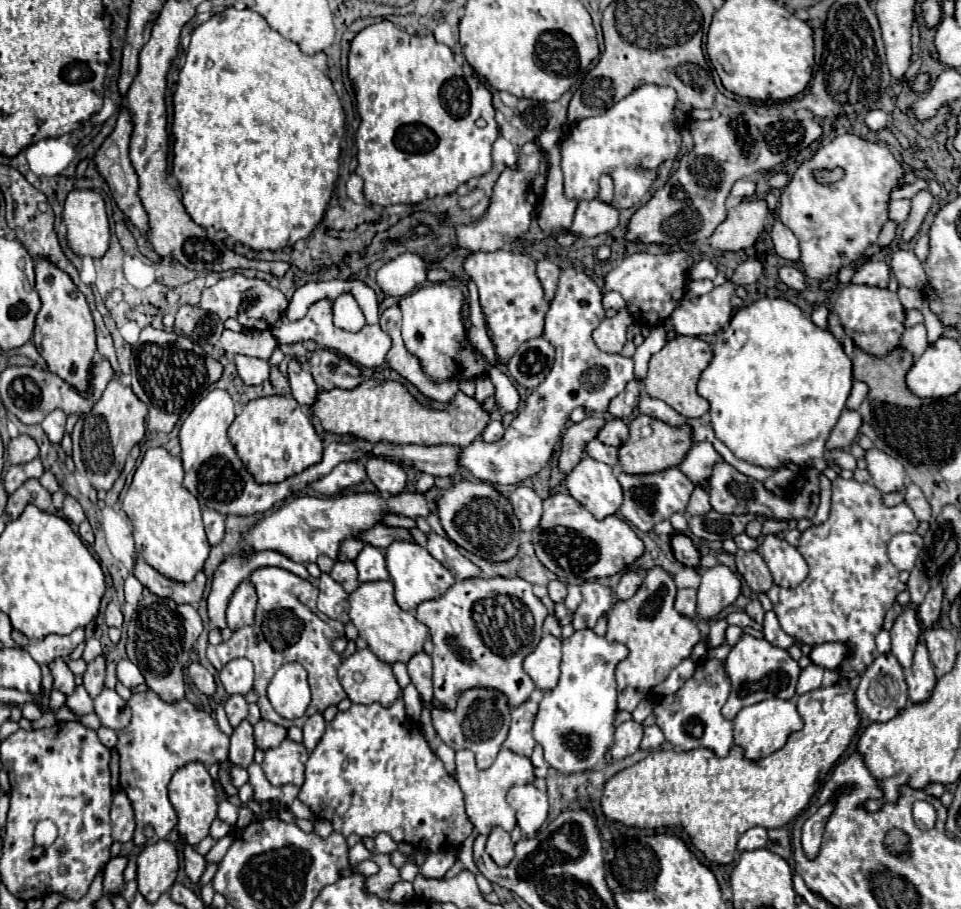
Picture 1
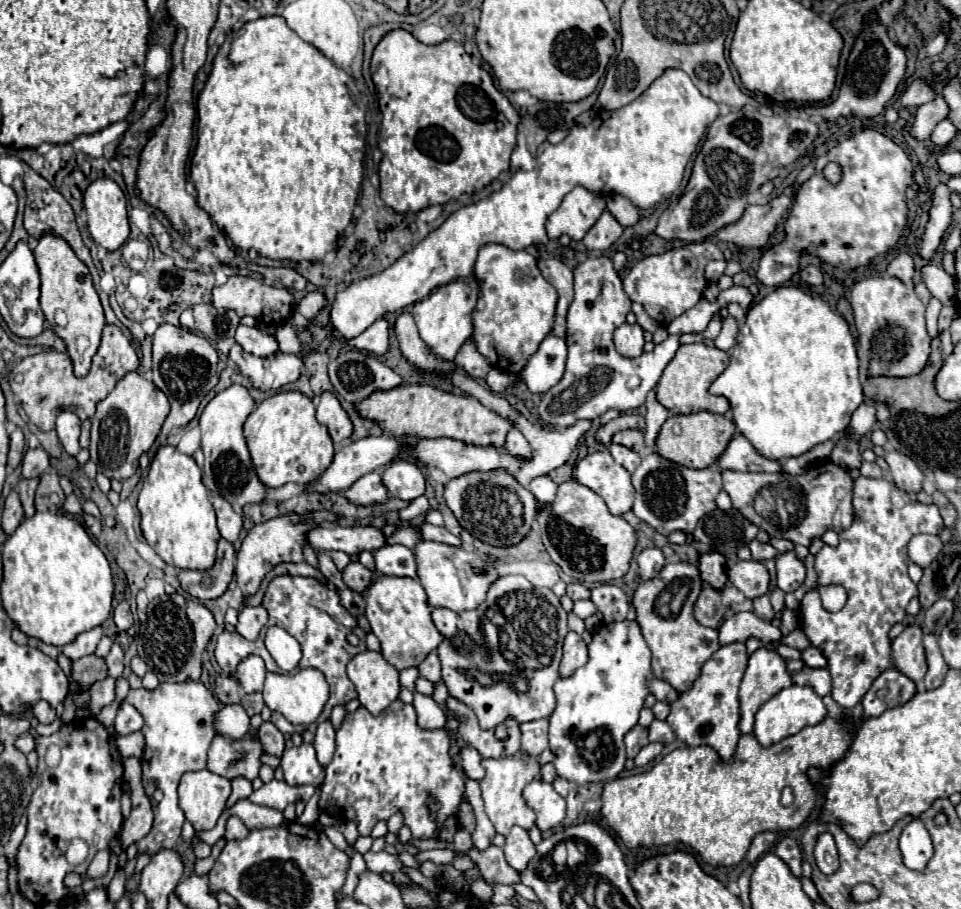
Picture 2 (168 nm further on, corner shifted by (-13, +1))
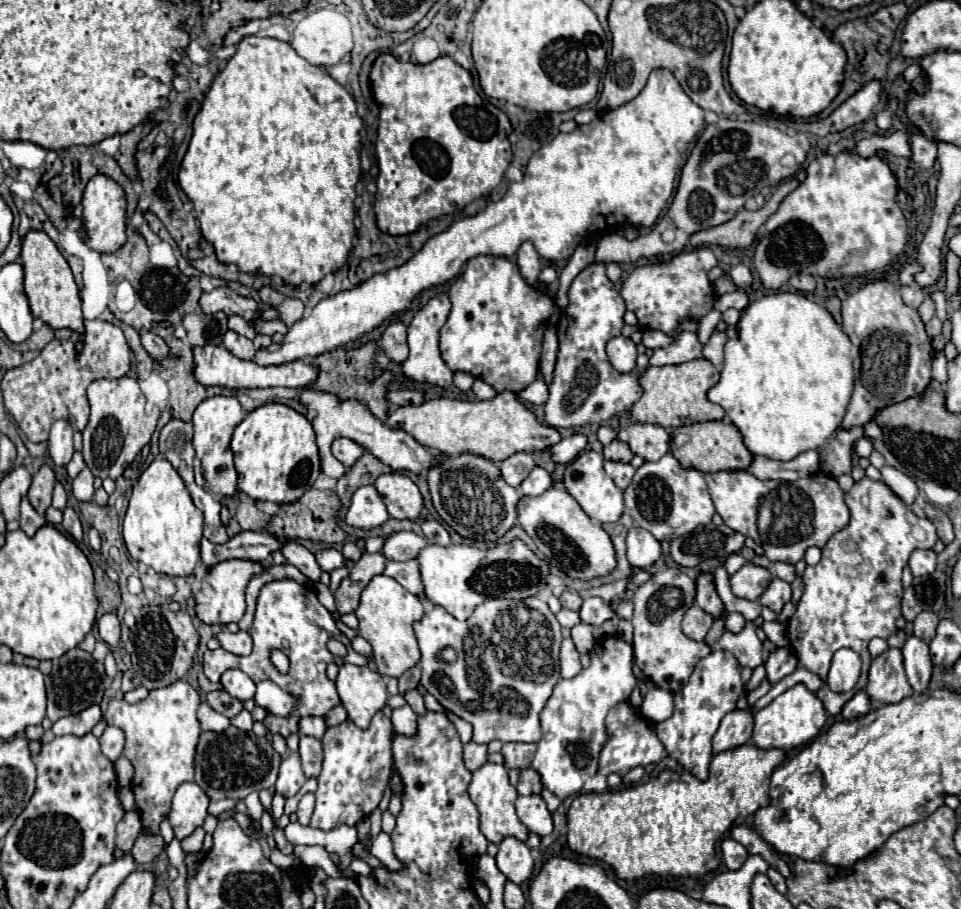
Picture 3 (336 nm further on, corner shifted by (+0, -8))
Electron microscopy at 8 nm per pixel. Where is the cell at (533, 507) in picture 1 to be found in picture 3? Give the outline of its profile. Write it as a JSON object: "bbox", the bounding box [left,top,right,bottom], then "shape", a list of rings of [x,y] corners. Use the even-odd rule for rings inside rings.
{"bbox":[519,467,553,497],"shape":[[[535,467],[529,473],[529,477],[519,485],[519,493],[525,497],[539,497],[547,489],[551,489],[551,485],[553,485],[553,481],[551,481],[551,475],[547,473],[547,469]]]}

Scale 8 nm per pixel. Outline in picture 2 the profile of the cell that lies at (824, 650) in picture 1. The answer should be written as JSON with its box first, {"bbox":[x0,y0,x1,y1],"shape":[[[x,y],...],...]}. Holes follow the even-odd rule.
{"bbox":[802,646,826,668],"shape":[[[808,646],[806,650],[802,650],[802,662],[810,668],[824,668],[826,666],[826,658],[822,656],[822,652],[814,646]]]}

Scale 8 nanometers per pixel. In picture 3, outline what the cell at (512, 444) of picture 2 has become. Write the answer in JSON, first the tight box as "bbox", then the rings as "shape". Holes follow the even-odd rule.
{"bbox":[501,451,535,487],"shape":[[[521,451],[501,463],[501,475],[511,487],[519,487],[519,483],[533,471],[533,467],[535,467],[533,455],[527,451]]]}

